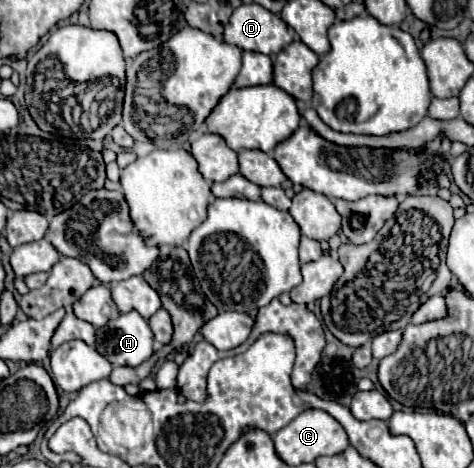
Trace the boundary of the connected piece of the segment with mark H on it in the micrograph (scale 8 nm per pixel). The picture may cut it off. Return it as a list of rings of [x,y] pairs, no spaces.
[[[130,311],[110,321],[110,325],[96,331],[96,349],[114,367],[138,367],[152,355],[154,335],[148,321]]]

